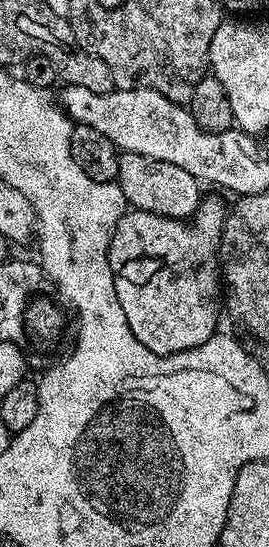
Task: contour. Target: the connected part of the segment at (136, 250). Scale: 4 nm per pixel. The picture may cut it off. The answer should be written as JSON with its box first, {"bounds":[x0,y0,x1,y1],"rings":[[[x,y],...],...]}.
{"bounds":[110,197,227,354],"rings":[[[203,197],[197,210],[192,215],[192,221],[181,218],[166,218],[162,214],[153,214],[147,210],[131,209],[122,215],[116,224],[116,232],[110,241],[110,267],[112,280],[116,284],[116,296],[120,300],[120,308],[124,308],[124,316],[128,316],[128,328],[132,328],[132,336],[148,348],[148,352],[157,354],[182,354],[185,350],[195,350],[204,340],[208,340],[219,329],[218,326],[218,286],[220,290],[220,255],[218,245],[222,243],[222,227],[226,225],[227,205],[222,205],[218,198]]]}

